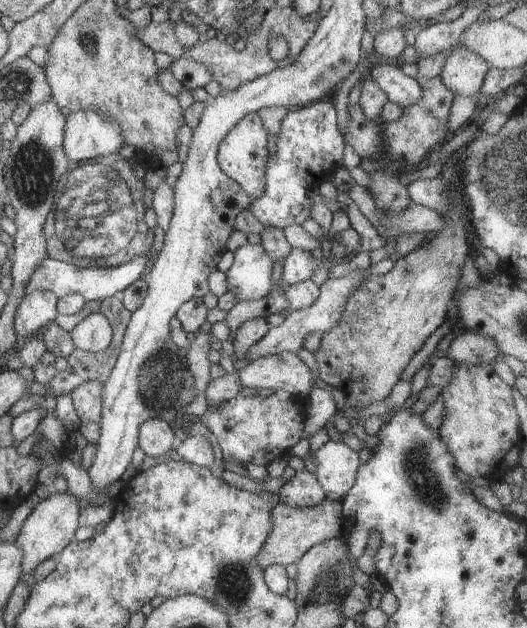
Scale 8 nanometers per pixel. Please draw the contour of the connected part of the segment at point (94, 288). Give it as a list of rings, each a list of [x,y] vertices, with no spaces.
[[[151,248],[146,254],[140,254],[132,258],[126,264],[111,267],[85,267],[79,264],[64,263],[52,258],[42,260],[40,268],[34,272],[34,276],[30,276],[30,282],[26,286],[26,292],[34,292],[34,290],[46,290],[47,292],[54,292],[58,299],[67,296],[71,293],[82,294],[86,301],[106,299],[120,295],[120,293],[130,284],[134,284],[145,272],[147,263],[152,255]]]

